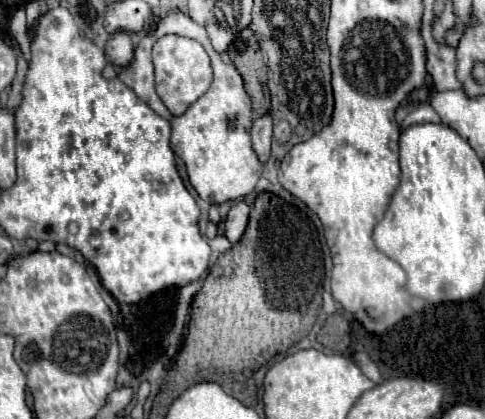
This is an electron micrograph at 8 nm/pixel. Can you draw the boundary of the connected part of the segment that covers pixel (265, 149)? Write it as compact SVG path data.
M263 115L263 117L255 117L253 125L251 125L251 143L253 143L253 151L257 153L259 161L265 165L271 153L271 127L273 127L273 119L271 115Z

